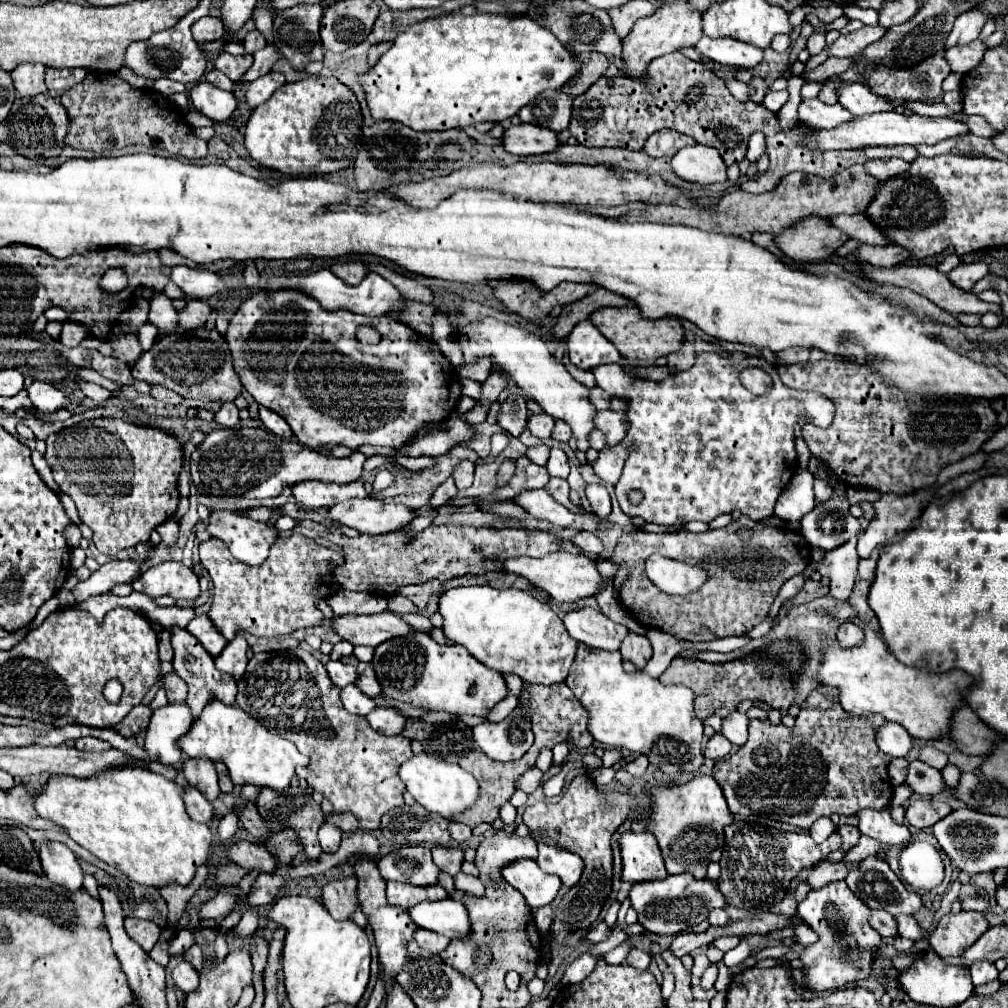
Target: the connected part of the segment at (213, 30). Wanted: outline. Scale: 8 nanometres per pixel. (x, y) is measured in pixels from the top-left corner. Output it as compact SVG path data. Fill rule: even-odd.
M204 16L192 24L192 34L194 34L194 40L200 44L214 42L224 36L224 24L220 18Z

